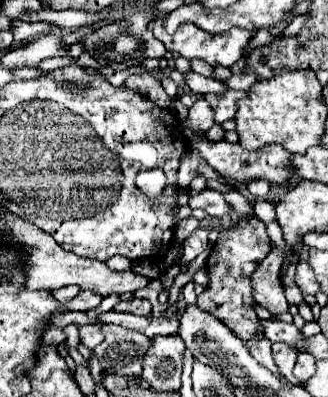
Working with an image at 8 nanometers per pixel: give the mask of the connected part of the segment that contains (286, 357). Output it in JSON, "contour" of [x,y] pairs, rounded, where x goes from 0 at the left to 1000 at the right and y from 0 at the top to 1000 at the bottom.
{"contour":[[[838,864],[838,869],[826,869],[826,884],[832,884],[832,894],[838,894],[851,940],[857,940],[875,960],[899,960],[899,950],[893,950],[893,919],[899,919],[905,884],[887,879],[887,869],[869,869],[869,864]]]}

